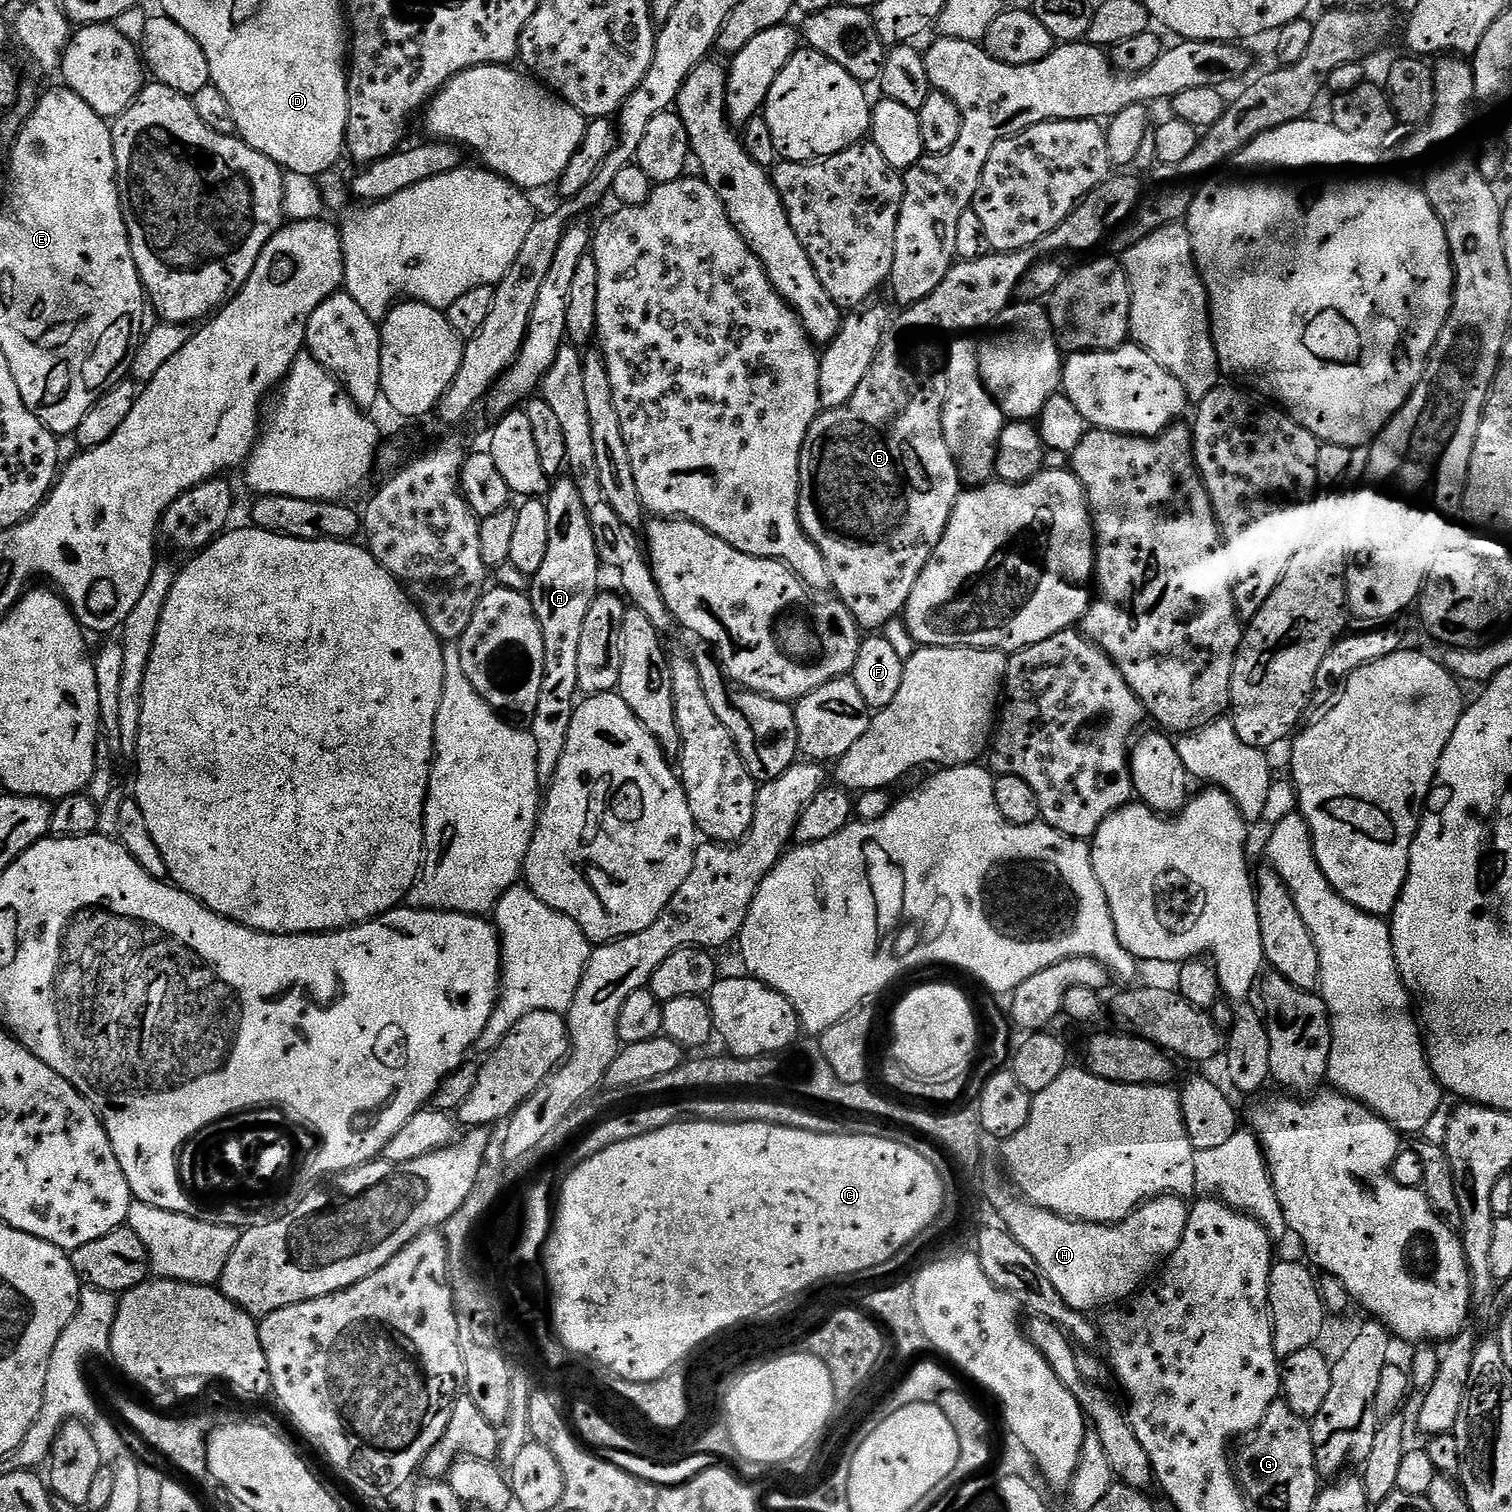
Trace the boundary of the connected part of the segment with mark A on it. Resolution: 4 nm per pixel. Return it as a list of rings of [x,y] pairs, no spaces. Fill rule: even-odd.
[[[561,475],[549,487],[546,519],[550,521],[546,559],[530,580],[530,599],[542,630],[542,690],[538,693],[538,707],[530,721],[534,746],[538,750],[541,782],[551,782],[555,778],[558,762],[562,762],[562,750],[566,750],[566,734],[570,734],[570,722],[578,703],[578,646],[582,642],[582,625],[602,588],[602,565],[594,546],[594,530],[590,530],[586,505],[582,503],[582,494],[578,494],[578,486],[574,486],[571,476]]]

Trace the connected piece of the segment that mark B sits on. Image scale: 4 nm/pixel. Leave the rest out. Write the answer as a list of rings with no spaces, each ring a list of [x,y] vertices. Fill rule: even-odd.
[[[1120,176],[1117,180],[1112,179],[1113,178],[1105,179],[1103,183],[1097,185],[1097,187],[1093,189],[1092,192],[1088,193],[1088,195],[1076,205],[1076,208],[1061,221],[1057,228],[1041,237],[1040,240],[1033,244],[1027,245],[1024,248],[1018,248],[1013,252],[989,251],[987,254],[974,258],[973,260],[960,260],[959,262],[953,263],[951,270],[942,278],[942,282],[938,282],[938,286],[929,296],[922,298],[918,302],[907,305],[907,307],[901,311],[904,313],[902,313],[893,324],[891,321],[891,323],[887,325],[884,340],[880,344],[880,349],[876,351],[874,362],[870,366],[870,370],[866,370],[866,378],[862,378],[862,384],[858,386],[858,390],[854,390],[854,394],[842,406],[821,411],[820,415],[816,417],[815,422],[810,426],[810,430],[806,434],[806,442],[800,451],[798,518],[800,519],[802,530],[810,538],[810,542],[814,542],[814,546],[818,546],[822,558],[826,558],[826,570],[832,579],[830,588],[831,591],[836,591],[833,592],[835,599],[848,607],[850,614],[855,618],[856,625],[859,626],[860,629],[883,630],[890,621],[897,619],[897,617],[903,613],[906,602],[910,598],[910,590],[914,590],[914,582],[918,582],[922,570],[928,564],[930,554],[934,554],[934,550],[938,546],[938,542],[946,530],[950,514],[954,510],[954,506],[958,502],[958,498],[962,491],[960,468],[957,466],[956,460],[952,456],[950,446],[946,446],[946,438],[942,430],[942,410],[946,402],[946,374],[944,373],[945,357],[942,355],[942,345],[945,343],[944,336],[949,335],[948,337],[951,337],[953,334],[968,334],[971,333],[968,332],[971,328],[980,328],[983,324],[991,325],[997,313],[1009,307],[1017,297],[1047,297],[1053,286],[1064,277],[1065,272],[1073,267],[1074,261],[1077,258],[1084,258],[1089,254],[1099,253],[1101,251],[1099,248],[1102,247],[1103,244],[1110,243],[1111,240],[1117,240],[1118,243],[1125,243],[1124,245],[1127,245],[1129,241],[1133,239],[1132,227],[1136,224],[1136,207],[1140,204],[1140,184],[1132,176]]]

